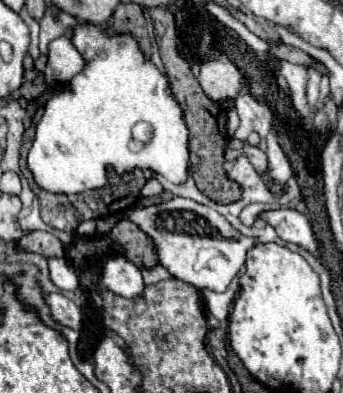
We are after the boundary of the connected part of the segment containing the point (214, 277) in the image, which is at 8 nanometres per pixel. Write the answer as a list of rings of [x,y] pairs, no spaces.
[[[174,197],[172,201],[174,219],[168,217],[168,203],[150,205],[150,207],[134,207],[122,213],[122,219],[132,221],[142,229],[158,255],[158,263],[176,279],[194,285],[196,289],[212,289],[224,291],[228,283],[238,275],[240,267],[246,261],[248,249],[256,243],[252,237],[240,235],[216,209],[208,205],[196,203],[186,197]]]

